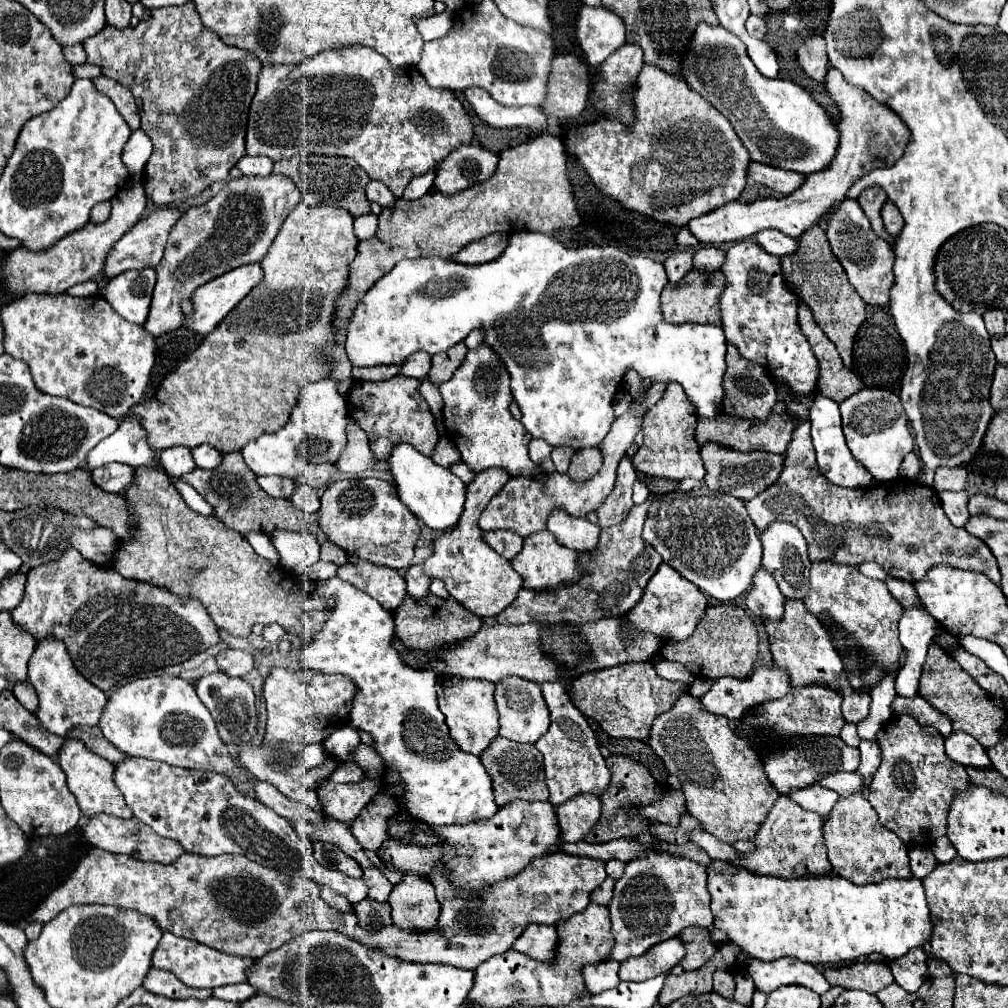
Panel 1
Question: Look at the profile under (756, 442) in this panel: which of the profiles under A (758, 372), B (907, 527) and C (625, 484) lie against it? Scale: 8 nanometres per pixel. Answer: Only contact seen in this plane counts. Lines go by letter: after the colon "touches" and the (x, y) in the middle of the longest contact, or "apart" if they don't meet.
A: touches (746, 418)
B: touches (791, 437)
C: apart

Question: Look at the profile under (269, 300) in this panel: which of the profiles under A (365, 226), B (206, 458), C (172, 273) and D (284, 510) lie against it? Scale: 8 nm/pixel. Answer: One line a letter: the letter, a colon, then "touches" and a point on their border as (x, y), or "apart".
A: touches (354, 230)
B: touches (209, 446)
C: touches (278, 231)
D: touches (231, 452)

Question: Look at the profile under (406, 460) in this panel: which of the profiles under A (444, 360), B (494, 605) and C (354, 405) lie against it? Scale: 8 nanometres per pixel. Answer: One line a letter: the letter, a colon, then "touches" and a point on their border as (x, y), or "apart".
A: apart
B: touches (459, 515)
C: touches (411, 446)

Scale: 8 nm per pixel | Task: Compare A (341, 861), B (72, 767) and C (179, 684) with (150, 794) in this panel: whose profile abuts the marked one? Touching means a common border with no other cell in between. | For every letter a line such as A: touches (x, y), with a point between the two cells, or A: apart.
A: touches (329, 867)
B: touches (120, 790)
C: touches (182, 766)

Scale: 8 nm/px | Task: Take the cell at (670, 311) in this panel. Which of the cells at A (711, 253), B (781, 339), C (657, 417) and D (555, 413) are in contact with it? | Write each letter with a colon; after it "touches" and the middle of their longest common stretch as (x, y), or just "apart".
A: touches (705, 272)
B: touches (719, 296)
C: apart
D: touches (680, 323)

